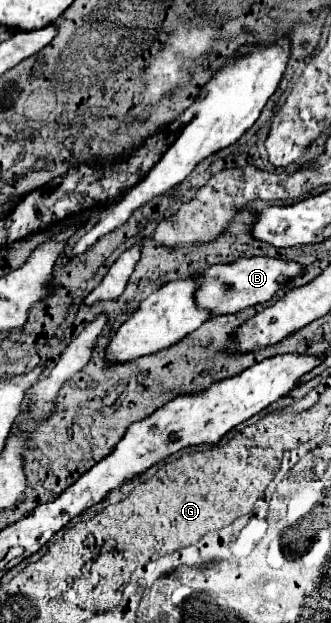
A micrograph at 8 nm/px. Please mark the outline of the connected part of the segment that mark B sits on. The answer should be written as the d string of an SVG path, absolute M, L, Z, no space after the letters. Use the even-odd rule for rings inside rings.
M256 256L256 258L240 258L232 264L216 264L208 268L206 272L200 272L198 278L198 292L196 300L202 308L210 310L212 314L232 314L240 312L244 308L268 302L280 288L284 288L288 282L292 282L296 276L304 274L304 266L292 260L282 258L268 258L268 256ZM230 284L230 290L224 290L224 286Z

